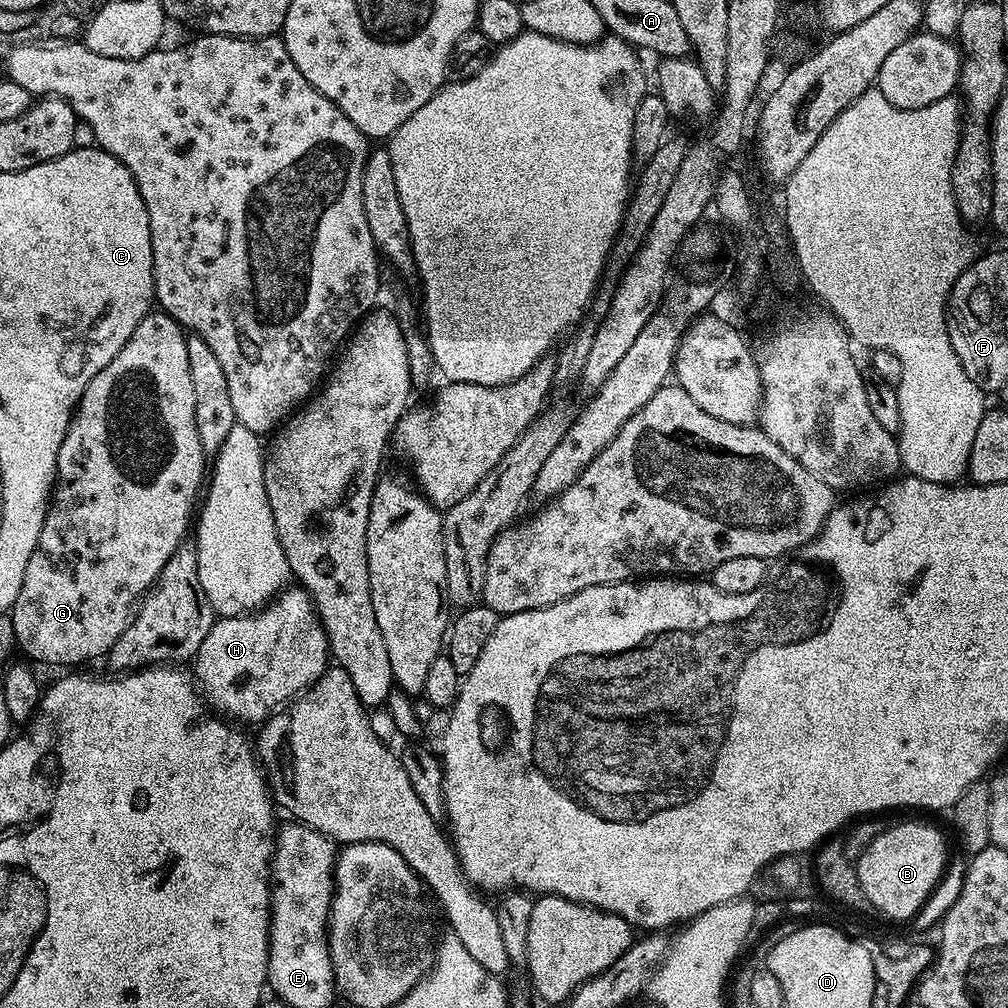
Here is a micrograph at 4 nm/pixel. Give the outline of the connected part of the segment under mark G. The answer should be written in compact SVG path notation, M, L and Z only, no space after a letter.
M153 310L142 318L142 322L138 322L134 334L128 339L126 346L118 350L110 366L94 374L90 386L86 386L75 412L72 413L66 438L58 450L56 483L52 489L48 512L42 522L42 534L38 534L38 546L34 554L30 554L30 562L26 562L26 578L22 578L22 590L18 590L18 598L10 613L15 643L19 651L21 648L29 656L29 661L84 666L87 665L84 664L87 660L96 660L99 656L100 659L107 657L114 642L118 642L118 638L126 630L134 605L151 588L158 574L162 574L162 566L166 566L166 562L170 562L170 558L185 543L184 535L187 532L189 535L190 525L194 520L194 509L198 504L196 491L199 488L201 491L206 480L204 463L206 457L202 450L202 442L198 442L198 430L194 426L194 382L190 382L190 358L186 358L186 332L173 316L166 315L162 310Z

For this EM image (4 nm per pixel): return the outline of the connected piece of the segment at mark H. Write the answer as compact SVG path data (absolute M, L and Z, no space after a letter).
M288 586L257 611L243 616L221 616L213 619L210 634L206 634L206 638L202 638L202 646L198 646L195 664L194 676L198 681L199 691L217 713L241 725L259 725L273 712L291 704L297 696L307 692L330 666L328 631L324 629L308 591L299 586Z

